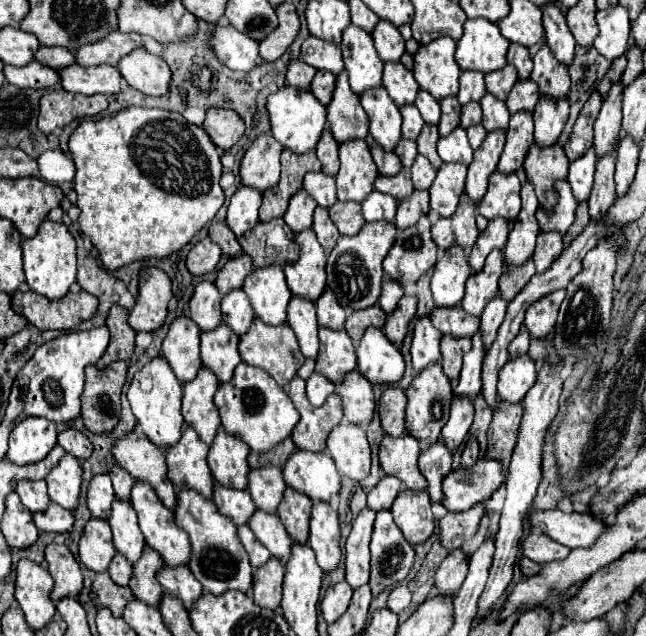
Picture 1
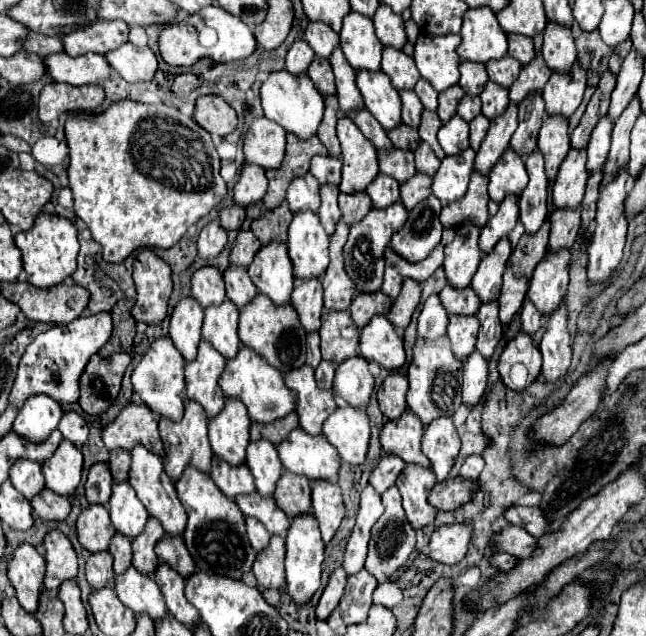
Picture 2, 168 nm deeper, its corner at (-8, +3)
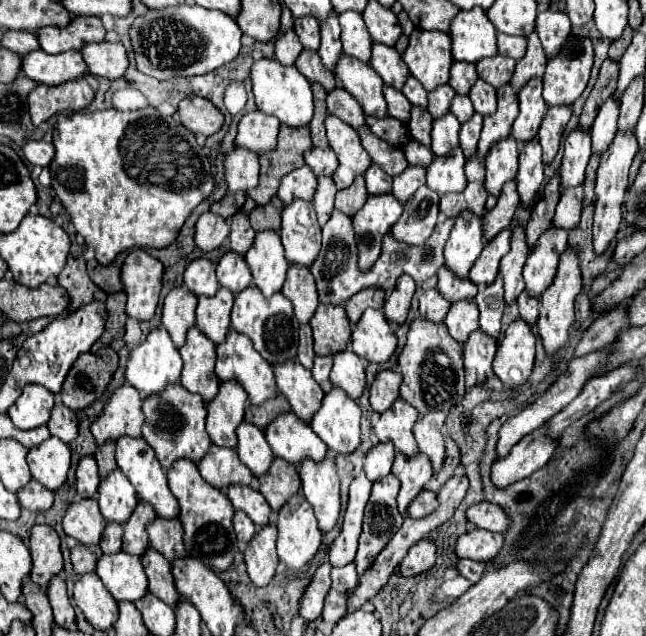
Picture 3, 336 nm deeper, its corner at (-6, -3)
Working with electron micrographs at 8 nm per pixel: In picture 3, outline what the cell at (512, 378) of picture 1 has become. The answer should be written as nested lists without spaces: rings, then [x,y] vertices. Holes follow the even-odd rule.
[[[511,323],[495,353],[493,371],[509,387],[529,379],[535,365],[535,335],[527,323]]]

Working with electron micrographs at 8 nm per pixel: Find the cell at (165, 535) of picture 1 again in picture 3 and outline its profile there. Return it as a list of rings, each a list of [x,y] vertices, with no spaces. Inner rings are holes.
[[[121,437],[117,439],[117,453],[115,453],[117,465],[119,469],[125,473],[125,477],[131,481],[131,485],[135,487],[137,495],[141,501],[153,505],[155,513],[163,519],[177,519],[179,517],[179,503],[175,499],[175,495],[169,489],[167,483],[167,475],[161,469],[153,449],[145,443],[145,439],[133,439],[133,437]]]

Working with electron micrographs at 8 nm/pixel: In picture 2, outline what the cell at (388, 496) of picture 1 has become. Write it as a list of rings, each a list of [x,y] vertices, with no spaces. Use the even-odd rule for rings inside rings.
[[[381,455],[379,463],[371,471],[369,483],[375,487],[377,493],[383,493],[391,485],[395,485],[403,465],[405,465],[405,461],[401,457],[397,457],[397,455]]]

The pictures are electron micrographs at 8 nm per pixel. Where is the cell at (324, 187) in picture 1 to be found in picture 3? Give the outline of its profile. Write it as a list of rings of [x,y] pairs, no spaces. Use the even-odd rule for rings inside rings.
[[[311,149],[305,153],[305,163],[311,167],[311,171],[321,177],[321,175],[333,175],[337,169],[337,155],[331,149]]]

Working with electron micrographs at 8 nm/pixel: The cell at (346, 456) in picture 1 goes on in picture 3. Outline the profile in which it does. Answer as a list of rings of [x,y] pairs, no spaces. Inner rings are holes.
[[[341,389],[325,393],[321,409],[311,421],[311,429],[339,455],[349,455],[361,445],[361,409]]]

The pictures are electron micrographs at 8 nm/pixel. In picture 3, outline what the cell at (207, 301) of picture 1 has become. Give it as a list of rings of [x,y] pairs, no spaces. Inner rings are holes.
[[[195,259],[193,263],[187,265],[185,269],[185,285],[189,287],[189,291],[193,295],[205,295],[205,297],[213,297],[213,293],[219,291],[219,283],[215,277],[215,267],[211,261],[207,259]]]

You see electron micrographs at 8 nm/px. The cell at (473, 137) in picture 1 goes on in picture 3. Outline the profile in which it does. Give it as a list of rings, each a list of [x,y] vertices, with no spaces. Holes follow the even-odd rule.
[[[475,113],[467,123],[461,125],[459,139],[461,139],[461,149],[463,149],[463,153],[465,153],[467,159],[469,159],[469,157],[475,157],[481,127],[483,127],[483,117],[477,115],[477,113]]]

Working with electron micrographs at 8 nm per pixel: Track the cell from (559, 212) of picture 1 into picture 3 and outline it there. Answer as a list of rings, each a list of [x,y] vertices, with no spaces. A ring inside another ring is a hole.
[[[577,127],[565,139],[565,151],[563,151],[563,161],[559,169],[563,189],[583,185],[589,157],[591,157],[591,135],[589,131],[583,131],[581,127]]]

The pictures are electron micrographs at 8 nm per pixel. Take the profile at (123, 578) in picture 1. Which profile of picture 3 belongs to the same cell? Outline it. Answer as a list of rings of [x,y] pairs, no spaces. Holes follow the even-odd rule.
[[[109,523],[101,535],[101,547],[103,547],[103,553],[107,555],[113,555],[117,551],[121,551],[121,543],[123,543],[123,527],[117,525],[117,523]]]

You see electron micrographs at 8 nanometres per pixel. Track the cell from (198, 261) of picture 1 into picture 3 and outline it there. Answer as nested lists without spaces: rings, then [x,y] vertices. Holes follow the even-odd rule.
[[[203,213],[195,225],[195,245],[207,253],[217,249],[229,235],[229,225],[213,213]]]

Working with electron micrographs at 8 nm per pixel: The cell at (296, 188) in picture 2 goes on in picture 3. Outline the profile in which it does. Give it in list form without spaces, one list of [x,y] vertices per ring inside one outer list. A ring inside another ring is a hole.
[[[305,165],[301,169],[291,171],[289,175],[285,175],[281,179],[281,187],[277,197],[289,205],[291,199],[305,199],[305,201],[313,201],[317,189],[317,177],[313,175],[313,171]]]

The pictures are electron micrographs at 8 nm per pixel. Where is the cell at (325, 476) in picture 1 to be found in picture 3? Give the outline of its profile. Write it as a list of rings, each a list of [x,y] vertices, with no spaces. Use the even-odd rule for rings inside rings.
[[[293,413],[279,415],[265,429],[265,439],[273,455],[285,459],[289,465],[301,465],[305,459],[319,463],[327,455],[327,445]]]

